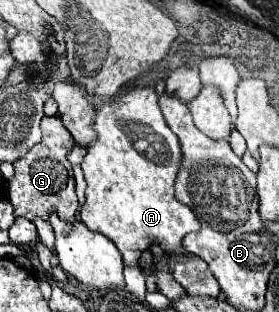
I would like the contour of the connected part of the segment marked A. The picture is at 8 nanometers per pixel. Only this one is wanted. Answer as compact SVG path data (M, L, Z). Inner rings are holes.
M132 86L124 90L124 94L118 94L106 102L102 102L96 108L94 118L94 132L96 140L88 144L86 156L82 162L84 178L86 178L86 202L80 208L80 220L94 232L100 232L108 236L116 248L120 250L126 264L138 264L140 268L150 268L152 274L146 276L146 288L150 292L156 292L156 266L164 260L172 266L186 256L184 248L180 246L180 240L194 230L200 230L200 222L196 220L194 212L178 202L174 198L174 180L180 166L180 146L176 134L168 128L164 122L164 116L160 114L158 96L154 92L154 86Z

